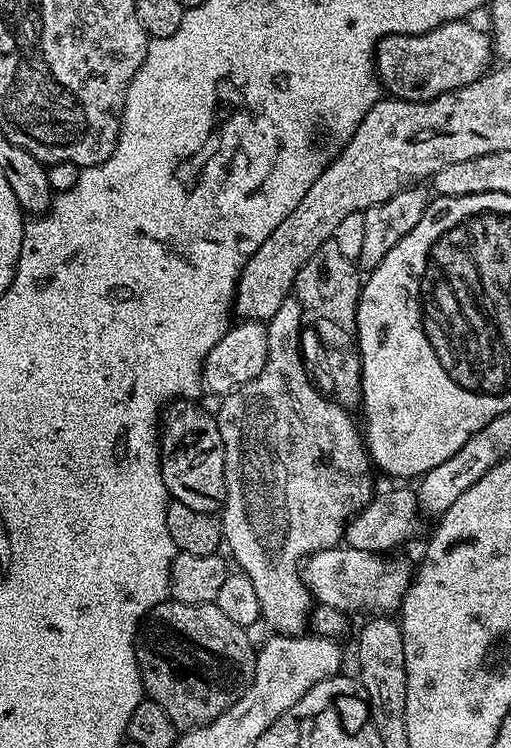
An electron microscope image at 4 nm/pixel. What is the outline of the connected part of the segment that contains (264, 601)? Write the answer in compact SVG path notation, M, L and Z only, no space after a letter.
M289 298L278 306L278 311L267 321L268 325L268 353L266 354L266 366L262 366L262 374L250 382L246 382L241 388L223 397L219 401L220 412L215 413L216 425L222 434L224 443L224 453L226 454L226 482L228 483L228 493L224 499L222 509L222 527L224 529L224 540L226 548L232 551L231 559L236 559L235 567L254 582L254 590L258 593L260 603L260 615L263 623L272 627L273 633L281 636L298 636L309 627L310 613L314 607L312 591L308 589L302 575L302 565L308 557L313 556L318 550L335 548L344 539L344 530L348 526L349 520L356 516L367 506L374 495L372 489L372 472L374 465L369 457L365 441L362 439L361 429L352 422L349 411L336 403L335 399L323 396L318 389L312 385L312 380L308 377L308 372L304 369L304 356L300 353L300 327L305 327L304 308L300 301Z

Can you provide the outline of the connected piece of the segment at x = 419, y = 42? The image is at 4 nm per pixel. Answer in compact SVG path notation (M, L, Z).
M467 19L451 20L445 24L440 24L437 28L431 28L429 32L420 32L417 36L386 36L379 44L376 45L376 76L378 77L383 91L387 93L389 97L397 100L433 100L438 98L442 94L447 92L453 92L459 88L466 87L467 84L473 84L475 80L480 80L483 76L488 75L490 69L494 64L494 41L487 31L484 32L480 28L475 28L474 25L468 24Z

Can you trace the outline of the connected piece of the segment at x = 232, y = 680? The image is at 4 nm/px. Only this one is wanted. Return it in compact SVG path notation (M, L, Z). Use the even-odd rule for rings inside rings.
M169 598L163 600L161 604L155 604L148 611L147 616L144 617L140 630L136 633L136 661L140 664L140 677L144 683L147 699L158 702L158 706L162 706L162 710L166 710L166 714L170 714L170 718L176 723L177 729L180 730L201 728L214 718L218 718L227 708L234 706L238 702L238 698L242 698L242 694L246 694L246 690L252 685L252 679L256 673L257 649L254 644L252 648L252 640L248 635L249 633L245 628L238 626L238 622L230 622L230 618L226 618L226 614L222 614L222 610L215 602L211 604L183 604Z

